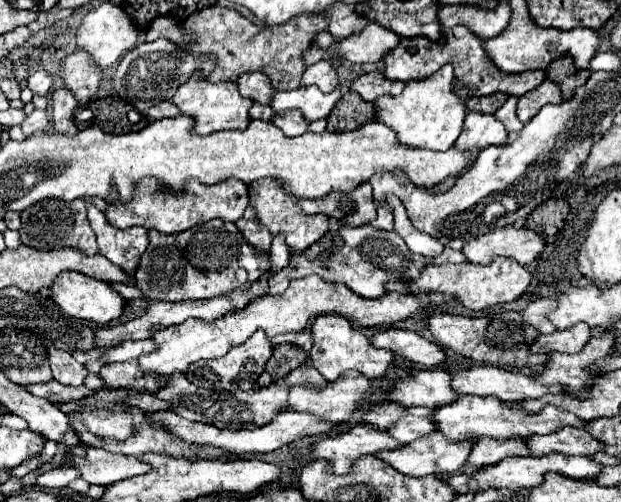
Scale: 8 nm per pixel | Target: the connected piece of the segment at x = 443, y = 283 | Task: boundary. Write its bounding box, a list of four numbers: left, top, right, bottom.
[410,258,532,310]

